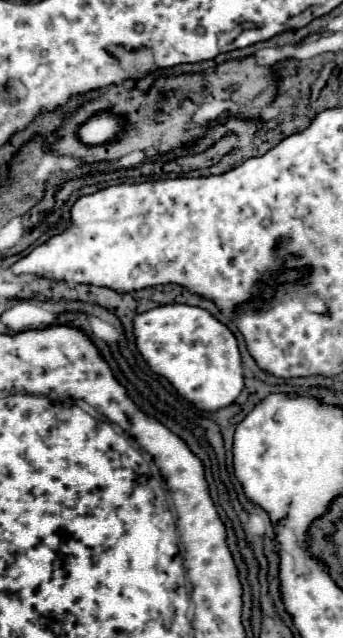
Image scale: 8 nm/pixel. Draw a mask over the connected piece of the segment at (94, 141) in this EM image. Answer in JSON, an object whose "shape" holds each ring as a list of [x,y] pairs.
{"shape":[[[96,113],[92,117],[88,117],[76,131],[76,137],[80,139],[80,143],[90,145],[90,147],[100,147],[100,145],[108,145],[118,141],[118,135],[122,131],[122,125],[128,123],[126,117],[118,117],[118,119],[96,119]]]}

